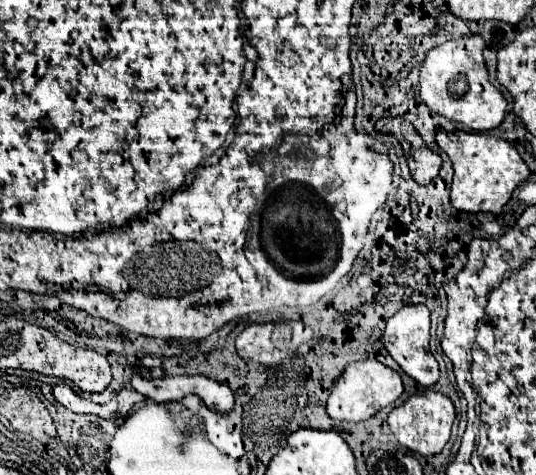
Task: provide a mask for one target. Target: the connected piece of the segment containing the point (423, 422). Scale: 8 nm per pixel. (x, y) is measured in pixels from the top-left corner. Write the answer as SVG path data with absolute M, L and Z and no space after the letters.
M428 389L424 393L410 395L406 399L406 403L402 403L400 407L394 407L388 415L388 425L402 447L416 451L420 455L436 455L442 451L442 447L450 439L450 429L452 429L454 417L456 417L456 413L454 413L452 401L446 395Z

